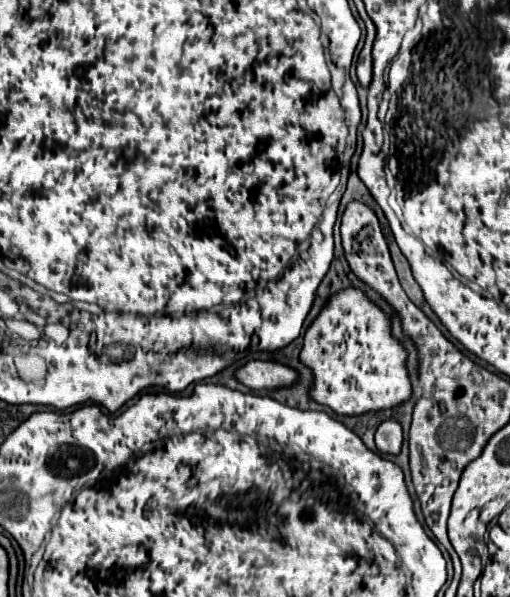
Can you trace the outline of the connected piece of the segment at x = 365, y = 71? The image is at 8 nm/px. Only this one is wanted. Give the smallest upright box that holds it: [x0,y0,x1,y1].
[356,22,376,88]

